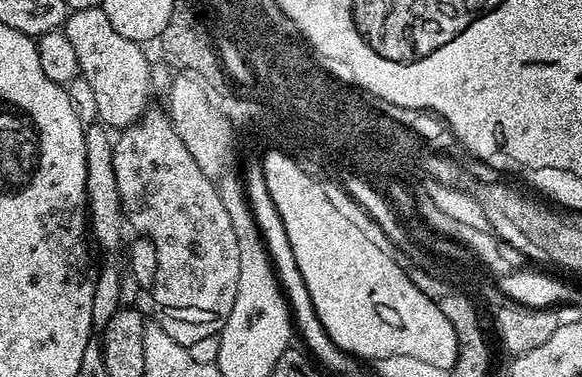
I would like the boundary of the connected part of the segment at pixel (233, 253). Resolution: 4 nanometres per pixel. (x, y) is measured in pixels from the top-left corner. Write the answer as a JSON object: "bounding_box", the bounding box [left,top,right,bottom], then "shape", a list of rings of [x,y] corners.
{"bounding_box":[113,108,241,347],"shape":[[[148,108],[144,110],[139,120],[126,127],[120,134],[123,135],[119,139],[116,137],[113,142],[113,176],[116,177],[117,192],[120,196],[122,215],[126,225],[128,227],[132,226],[136,235],[148,238],[155,249],[157,276],[153,287],[156,314],[154,314],[154,317],[157,319],[159,326],[165,328],[165,332],[169,332],[169,336],[173,336],[173,340],[177,340],[177,344],[189,347],[196,344],[197,340],[218,335],[219,331],[223,329],[225,320],[229,320],[229,312],[233,312],[233,300],[237,300],[237,280],[241,280],[241,252],[237,248],[237,232],[233,232],[233,224],[229,221],[229,212],[225,212],[225,204],[221,204],[218,185],[205,172],[201,172],[201,168],[197,168],[197,160],[193,160],[193,156],[189,152],[189,148],[185,148],[181,136],[177,136],[175,126],[171,123],[166,109],[154,110],[154,108]]]}

